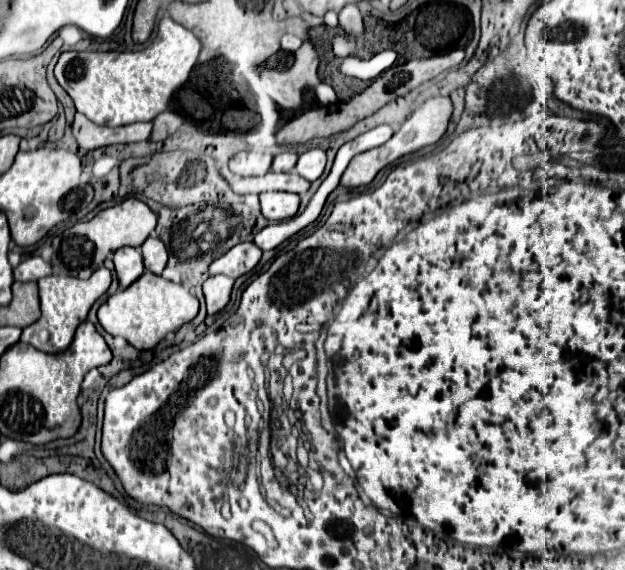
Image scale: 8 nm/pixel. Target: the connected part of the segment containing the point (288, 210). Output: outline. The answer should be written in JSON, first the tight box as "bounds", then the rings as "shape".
{"bounds":[259,192,299,222],"shape":[[[263,192],[259,198],[261,198],[261,212],[271,222],[293,218],[299,210],[299,196],[297,194]]]}

